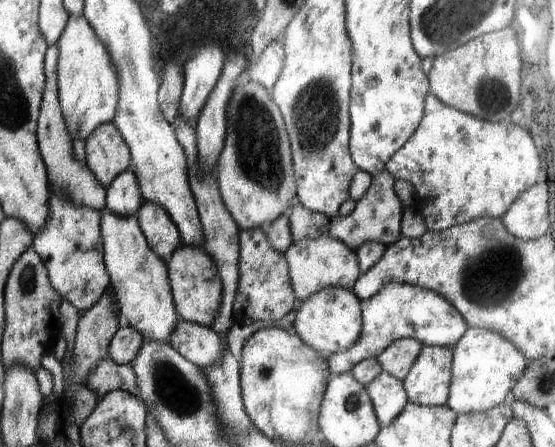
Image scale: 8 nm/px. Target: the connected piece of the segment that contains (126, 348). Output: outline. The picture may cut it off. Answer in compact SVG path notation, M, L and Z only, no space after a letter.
M123 324L109 342L108 359L115 364L130 364L141 349L142 336L133 328Z

